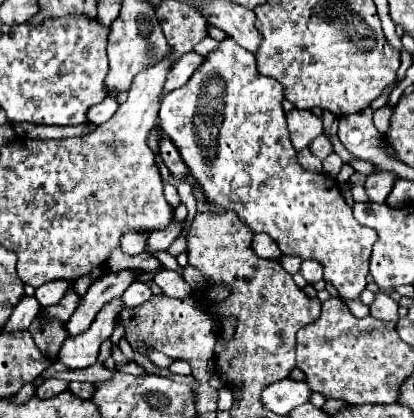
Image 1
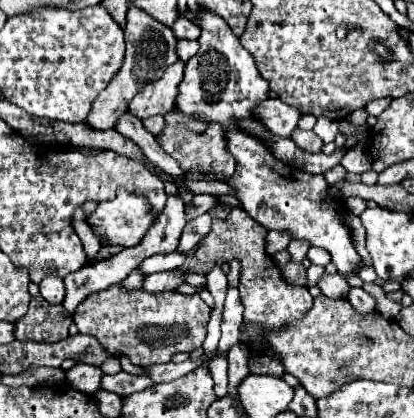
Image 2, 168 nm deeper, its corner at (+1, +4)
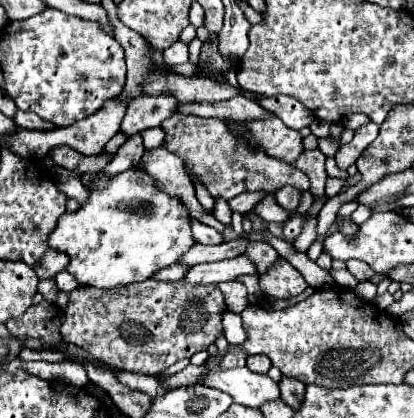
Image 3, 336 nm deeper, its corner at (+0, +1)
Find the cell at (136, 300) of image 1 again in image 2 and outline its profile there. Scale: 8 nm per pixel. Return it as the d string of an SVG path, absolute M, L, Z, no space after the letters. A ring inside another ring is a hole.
M173 269L173 271L163 271L163 273L153 273L145 277L143 289L151 291L151 293L159 293L159 291L173 291L177 289L183 281L185 281L187 271L183 269Z

